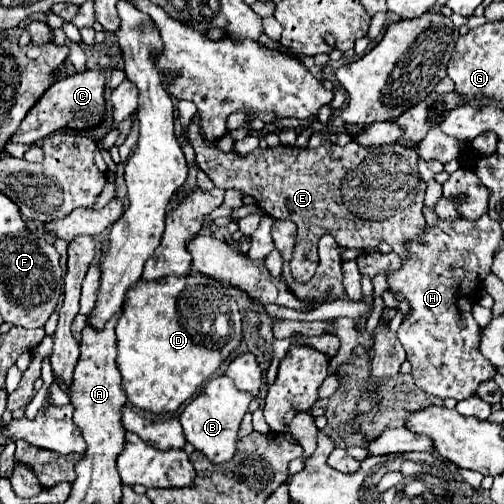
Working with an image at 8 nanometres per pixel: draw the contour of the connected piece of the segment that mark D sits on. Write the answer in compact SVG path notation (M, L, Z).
M201 274L167 276L161 280L139 280L125 298L123 314L115 326L117 332L117 366L123 376L123 390L127 400L149 414L173 414L183 402L187 402L217 370L231 358L243 340L241 312L227 288L217 280L209 280Z

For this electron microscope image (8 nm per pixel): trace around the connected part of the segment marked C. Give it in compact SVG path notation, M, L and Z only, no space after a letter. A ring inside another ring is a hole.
M85 70L83 74L67 76L65 80L57 80L57 84L51 84L41 100L29 110L29 116L21 122L17 132L11 136L11 142L21 144L37 144L51 132L63 130L63 128L77 128L85 130L91 126L97 126L105 112L105 100L103 100L103 72L97 70Z

